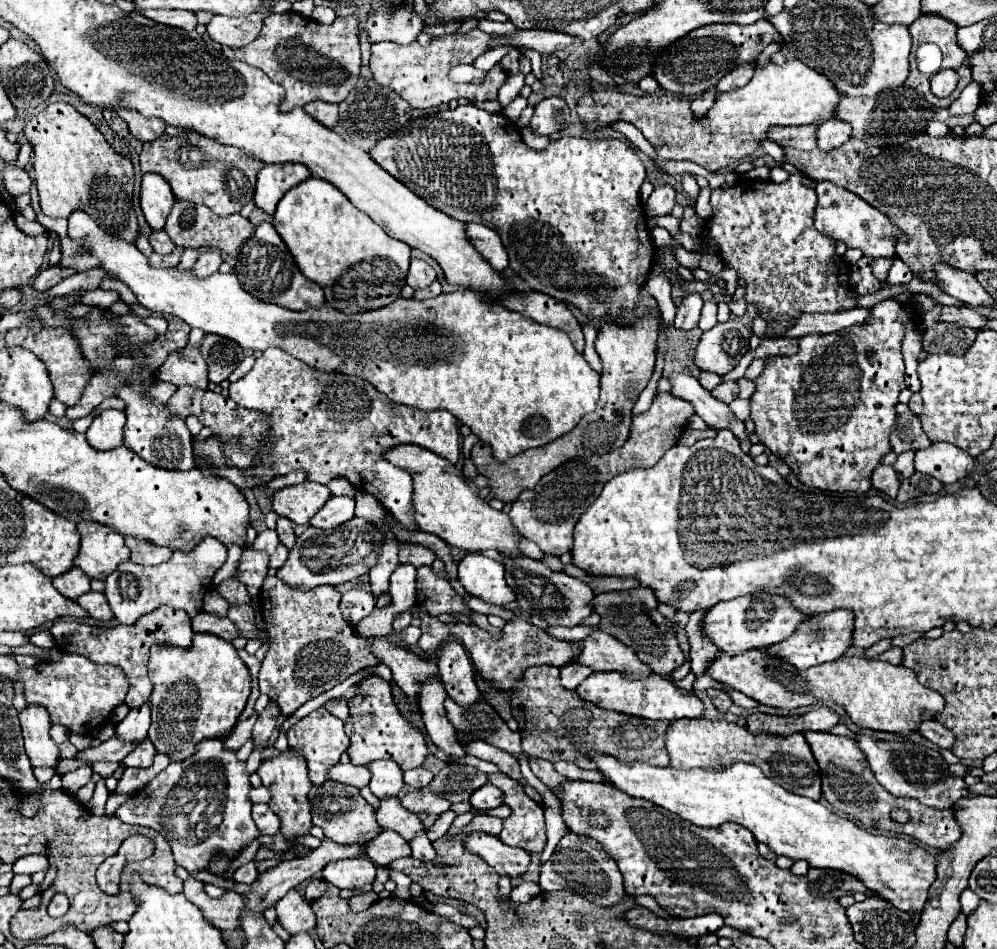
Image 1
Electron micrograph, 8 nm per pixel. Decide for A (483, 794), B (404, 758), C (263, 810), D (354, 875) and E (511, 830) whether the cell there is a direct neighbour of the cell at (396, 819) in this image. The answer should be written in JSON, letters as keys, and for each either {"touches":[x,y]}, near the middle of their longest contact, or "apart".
{"A":"apart","B":"apart","C":"apart","D":"apart","E":"apart"}

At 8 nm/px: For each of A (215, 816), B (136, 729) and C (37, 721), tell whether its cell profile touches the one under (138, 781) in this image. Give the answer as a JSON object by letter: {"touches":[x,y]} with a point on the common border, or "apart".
{"A":{"touches":[152,780]},"B":"apart","C":"apart"}

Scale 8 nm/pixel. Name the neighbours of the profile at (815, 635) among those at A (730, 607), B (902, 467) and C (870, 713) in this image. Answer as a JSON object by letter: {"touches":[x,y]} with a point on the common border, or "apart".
{"A":{"touches":[789,635]},"B":"apart","C":{"touches":[796,667]}}

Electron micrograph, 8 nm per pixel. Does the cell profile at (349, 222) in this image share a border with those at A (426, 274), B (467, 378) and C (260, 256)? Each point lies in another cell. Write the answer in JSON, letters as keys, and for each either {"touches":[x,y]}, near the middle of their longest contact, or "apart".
{"A":{"touches":[407,271]},"B":{"touches":[361,311]},"C":{"touches":[296,262]}}

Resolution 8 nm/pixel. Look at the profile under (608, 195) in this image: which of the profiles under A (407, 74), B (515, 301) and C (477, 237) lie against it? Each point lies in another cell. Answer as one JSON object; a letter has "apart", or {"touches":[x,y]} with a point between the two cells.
{"A":{"touches":[468,102]},"B":{"touches":[551,296]},"C":{"touches":[496,233]}}

